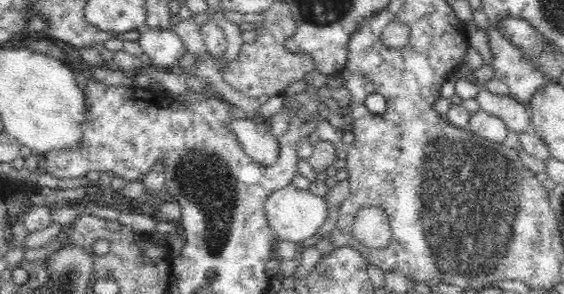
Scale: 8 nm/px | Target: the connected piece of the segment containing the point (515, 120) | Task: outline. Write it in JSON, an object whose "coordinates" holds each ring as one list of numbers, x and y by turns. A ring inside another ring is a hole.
{"coordinates":[[484,85,479,88,475,100,481,111,502,119,510,131,517,134,531,131,530,113,525,103,520,103,510,96,492,94]]}

